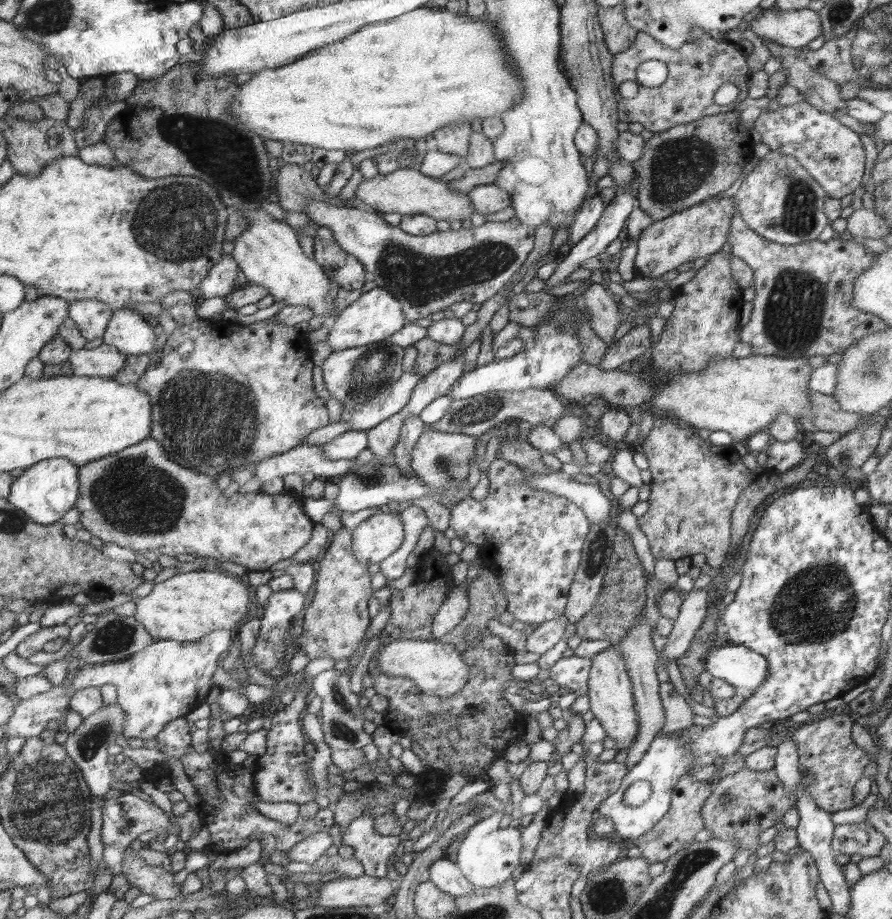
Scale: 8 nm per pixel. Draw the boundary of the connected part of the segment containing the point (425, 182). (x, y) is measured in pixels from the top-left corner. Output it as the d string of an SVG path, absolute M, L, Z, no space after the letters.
M400 167L386 175L378 173L377 177L363 179L356 188L355 198L368 206L368 210L374 210L381 215L385 213L398 213L402 216L424 215L436 221L464 221L475 211L468 194L456 192L450 184L436 177L426 176L423 172L410 167Z

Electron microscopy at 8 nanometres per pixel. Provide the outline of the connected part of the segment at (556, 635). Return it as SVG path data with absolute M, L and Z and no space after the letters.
M565 615L554 620L547 620L546 623L533 627L527 634L526 651L536 652L536 654L546 654L550 648L554 648L565 635L568 618Z

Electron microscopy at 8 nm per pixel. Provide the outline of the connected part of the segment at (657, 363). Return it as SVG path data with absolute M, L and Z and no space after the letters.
M718 252L711 255L710 260L703 268L698 270L696 276L682 284L674 294L674 310L664 323L664 331L660 333L660 339L652 345L648 356L651 356L653 366L660 371L676 373L676 371L684 371L692 373L705 368L706 364L714 358L730 358L734 351L734 347L740 336L739 319L740 308L743 305L743 294L739 285L734 281L731 274L731 258L732 254L726 252Z

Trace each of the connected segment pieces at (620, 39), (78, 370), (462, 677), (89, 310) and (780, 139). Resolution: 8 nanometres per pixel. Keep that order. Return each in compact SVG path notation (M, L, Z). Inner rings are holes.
M618 4L613 8L597 7L599 24L604 31L604 43L608 50L614 55L628 50L635 42L638 30L628 25L623 14L624 5Z
M102 344L92 350L76 350L68 359L68 368L74 376L87 377L112 377L120 374L120 370L126 368L126 359L118 349Z
M400 639L389 649L375 654L378 671L389 677L413 682L422 694L438 698L457 695L470 679L470 668L462 653L452 644L438 641L416 641Z
M84 299L70 303L70 318L87 342L104 336L113 315L112 309L100 300Z
M806 99L760 113L754 122L754 129L760 132L762 144L769 146L772 151L798 159L802 168L820 183L828 197L841 199L861 186L864 178L864 144L860 136Z

